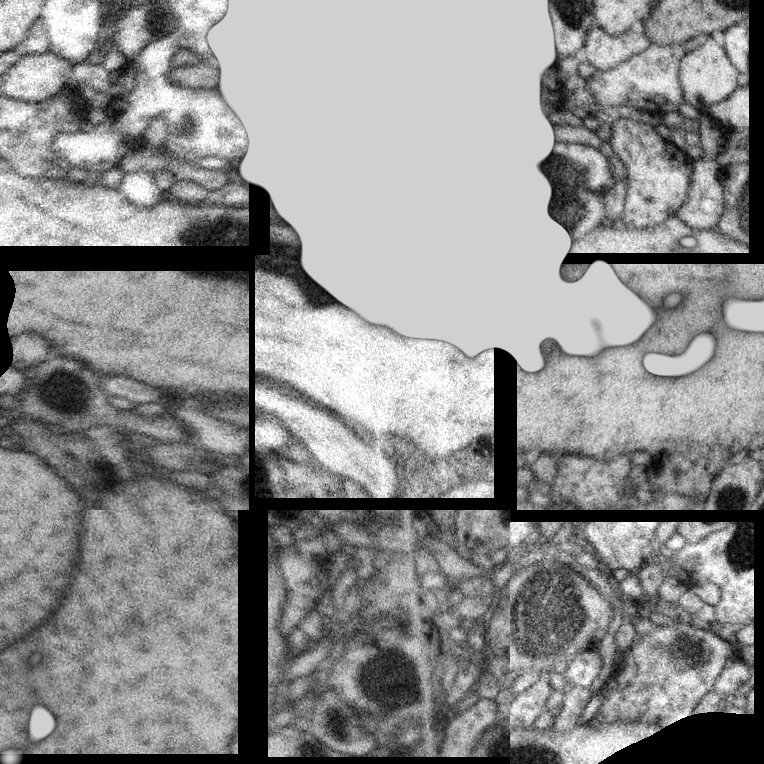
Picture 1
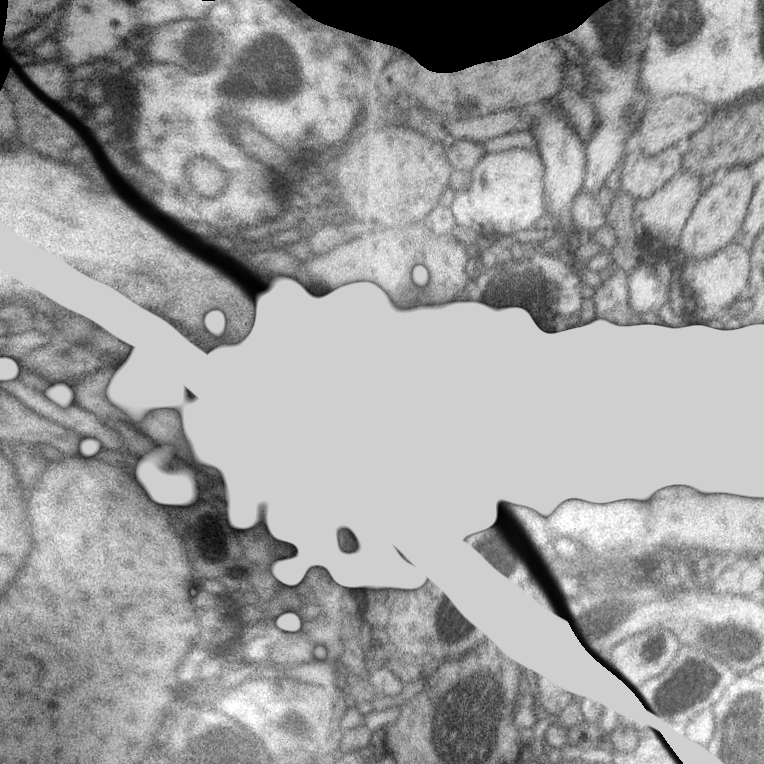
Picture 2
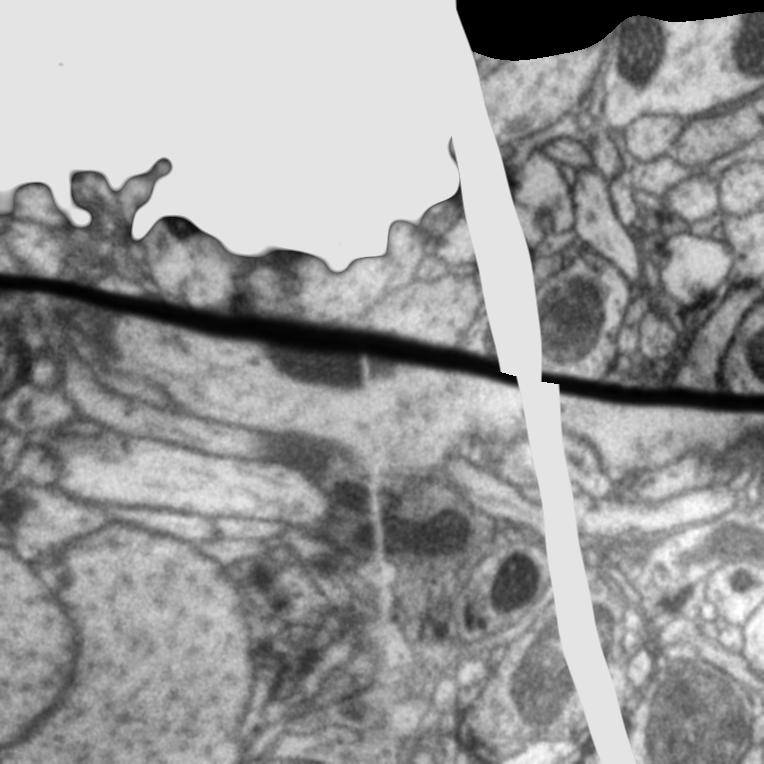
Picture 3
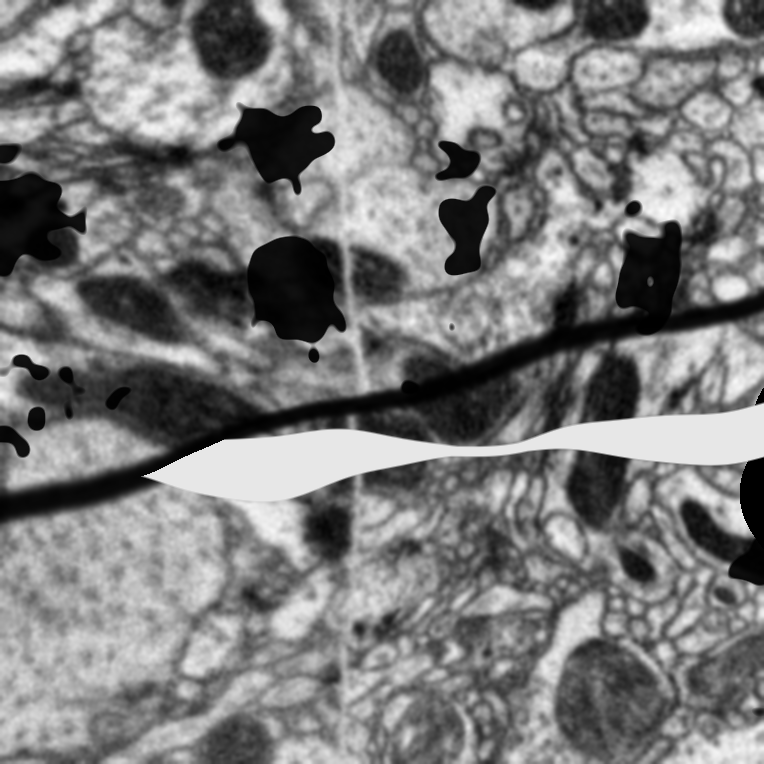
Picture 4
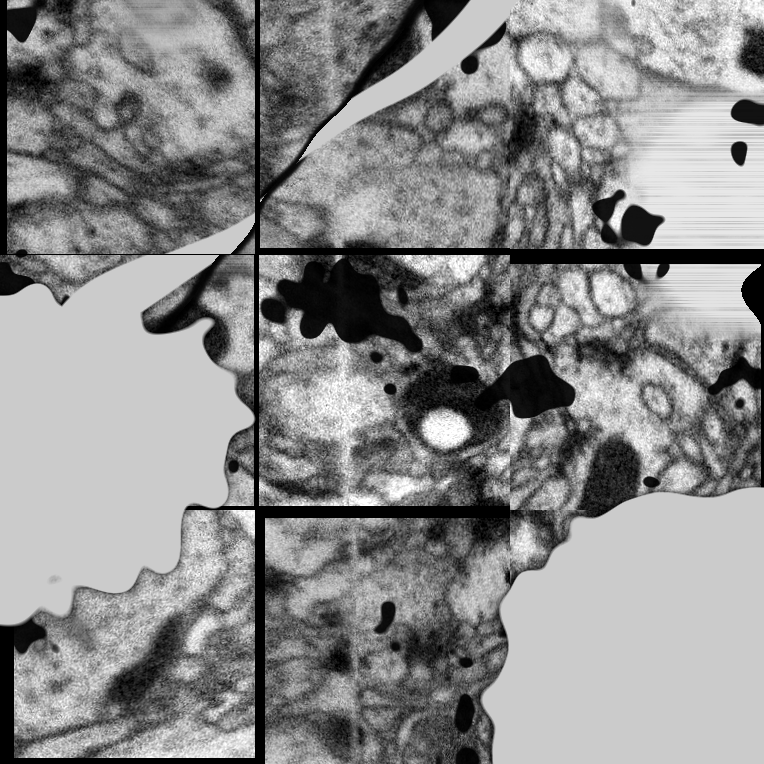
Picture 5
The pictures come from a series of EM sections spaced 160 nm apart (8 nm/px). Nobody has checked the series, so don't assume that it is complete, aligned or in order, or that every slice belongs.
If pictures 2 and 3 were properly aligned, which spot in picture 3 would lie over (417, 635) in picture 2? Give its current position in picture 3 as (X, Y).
(476, 627)

